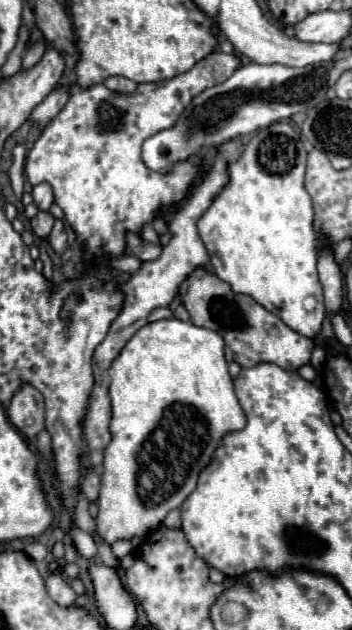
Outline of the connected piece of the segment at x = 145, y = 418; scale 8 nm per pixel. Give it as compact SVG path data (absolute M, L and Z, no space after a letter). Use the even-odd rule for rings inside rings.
M161 319L141 327L113 359L109 367L111 387L109 395L113 401L111 417L111 443L103 453L103 475L99 491L99 515L97 531L107 541L119 539L145 539L155 531L171 509L181 507L181 503L191 495L197 485L199 473L211 461L223 435L239 431L245 427L245 413L235 397L233 379L227 369L223 355L223 339L215 331L205 327L195 327L181 319ZM145 471L153 483L153 489L139 485L139 473Z

